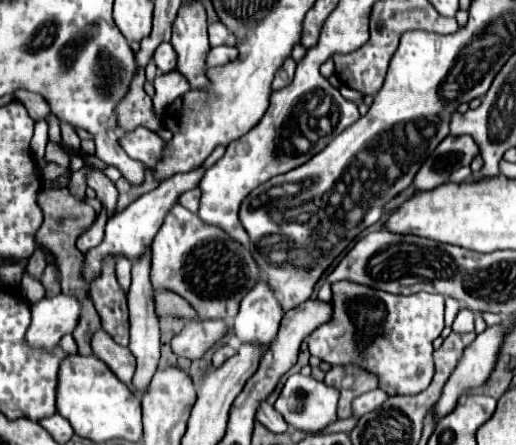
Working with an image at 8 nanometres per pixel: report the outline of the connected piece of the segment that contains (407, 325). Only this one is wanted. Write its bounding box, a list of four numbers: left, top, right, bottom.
[308,280,444,396]

